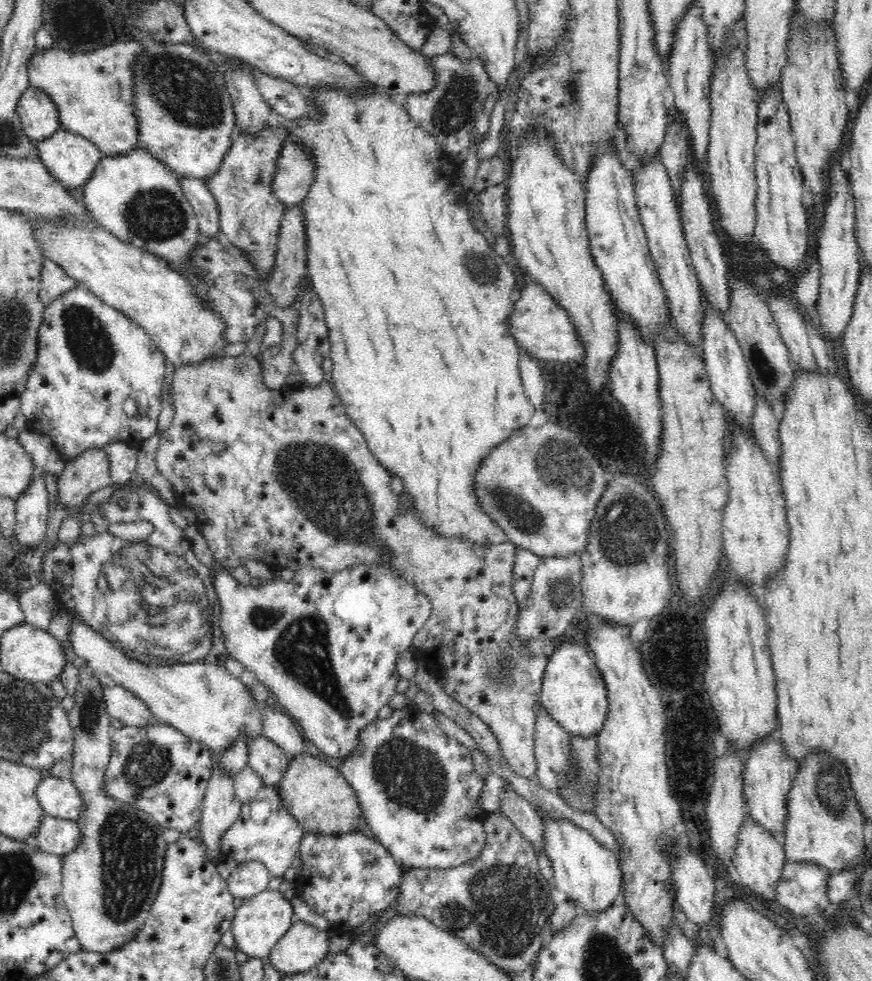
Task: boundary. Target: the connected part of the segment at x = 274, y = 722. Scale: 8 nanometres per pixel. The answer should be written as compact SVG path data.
M267 704L262 706L263 734L274 744L277 744L285 754L293 756L306 753L306 739L296 722L286 714L274 710Z

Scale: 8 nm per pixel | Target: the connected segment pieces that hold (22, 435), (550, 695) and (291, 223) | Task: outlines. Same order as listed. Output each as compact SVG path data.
M29 427L20 430L18 443L30 455L35 470L38 473L54 474L57 480L66 466L62 455L56 450L50 436L37 431L32 431Z
M559 641L556 650L547 659L541 684L540 705L571 735L597 736L608 712L607 690L598 667L588 656L588 650L584 646Z
M297 204L288 207L282 217L275 263L268 280L269 293L274 297L276 306L290 308L294 302L298 302L297 288L304 275L308 275L306 223L304 222L302 205Z

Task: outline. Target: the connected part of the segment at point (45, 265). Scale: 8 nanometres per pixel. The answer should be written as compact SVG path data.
M45 258L41 265L40 297L46 306L56 300L56 297L78 286L77 280L68 276L62 267L50 259Z

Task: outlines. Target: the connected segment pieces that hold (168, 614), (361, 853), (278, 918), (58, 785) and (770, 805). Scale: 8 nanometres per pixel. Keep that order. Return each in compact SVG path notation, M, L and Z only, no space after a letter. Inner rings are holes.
M145 484L138 486L129 485L128 488L124 490L115 489L112 496L107 501L99 502L92 508L90 512L91 522L94 528L97 530L94 536L84 536L81 534L75 534L73 543L68 545L64 541L58 541L53 548L49 549L43 557L42 561L42 572L39 574L40 582L43 582L46 586L49 586L54 591L54 596L59 600L61 606L65 607L70 613L74 612L84 621L86 625L92 627L97 633L106 637L110 642L115 643L118 648L124 648L124 654L128 657L134 657L134 649L136 651L144 652L146 657L138 657L140 662L144 662L147 659L150 661L162 660L164 665L173 665L175 663L193 663L196 661L202 661L203 658L208 654L210 647L212 646L212 640L208 638L209 632L212 628L212 611L220 610L217 598L218 594L215 593L215 586L212 582L212 570L208 568L198 557L196 553L192 551L192 545L190 545L190 540L187 538L184 529L178 527L172 517L168 513L170 510L170 505L168 505L160 495L153 494L150 490L146 489ZM125 498L125 507L120 507L118 505L118 499ZM146 521L153 524L153 531L146 540L142 542L127 542L118 538L117 536L112 536L109 531L111 524L128 524L133 522Z
M352 831L348 832L348 834L340 835L318 835L315 833L306 832L304 834L304 840L302 840L299 854L301 855L301 872L300 876L296 878L296 882L294 882L294 885L292 886L293 890L297 892L297 894L303 898L303 901L306 902L310 908L316 911L318 915L327 919L330 924L334 923L334 926L342 926L342 930L344 930L344 932L346 932L348 928L353 930L356 927L360 927L366 921L368 921L370 917L389 910L392 906L392 902L394 902L394 898L398 896L400 892L401 878L403 875L402 866L399 865L396 860L394 860L391 853L381 843L378 843L376 839L367 838L364 836L364 834L361 834L360 831Z
M266 889L256 896L243 899L242 906L236 910L232 920L231 931L235 940L235 949L242 957L266 958L295 920L288 894Z
M46 775L38 784L36 799L46 815L77 822L84 814L84 801L69 778Z
M773 736L760 740L744 761L744 794L749 816L764 827L773 838L784 842L788 792L798 772L798 763L788 755L784 744Z

